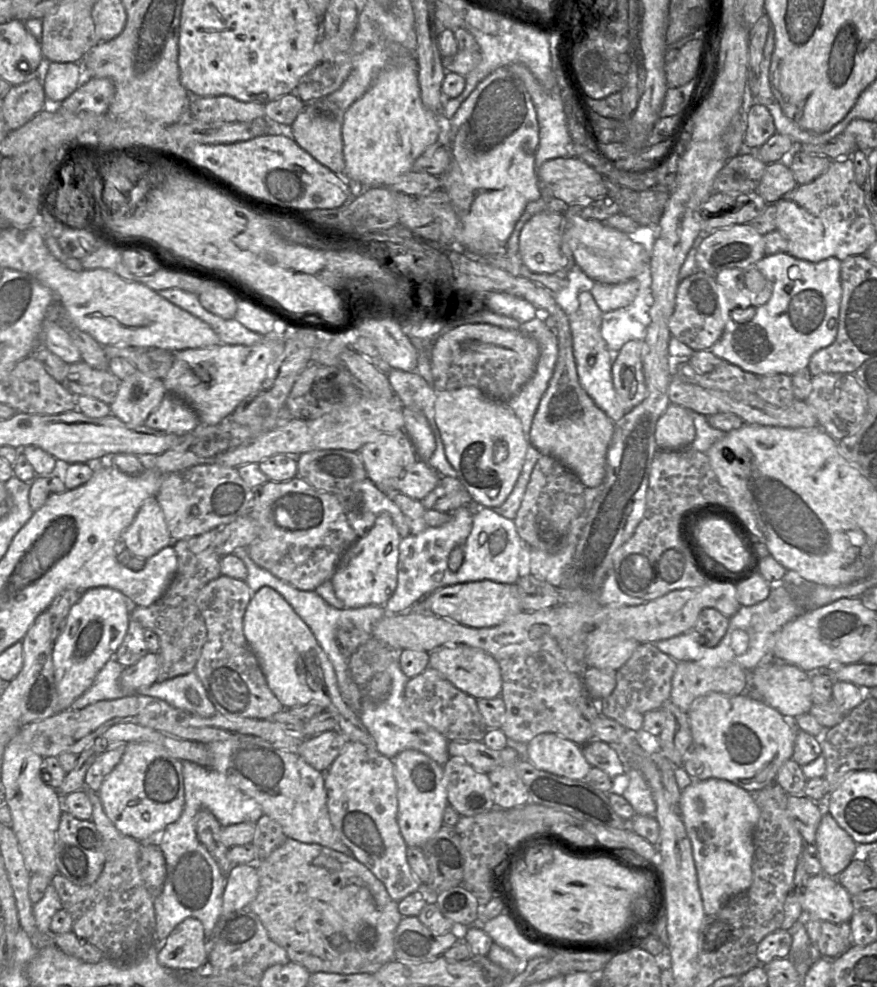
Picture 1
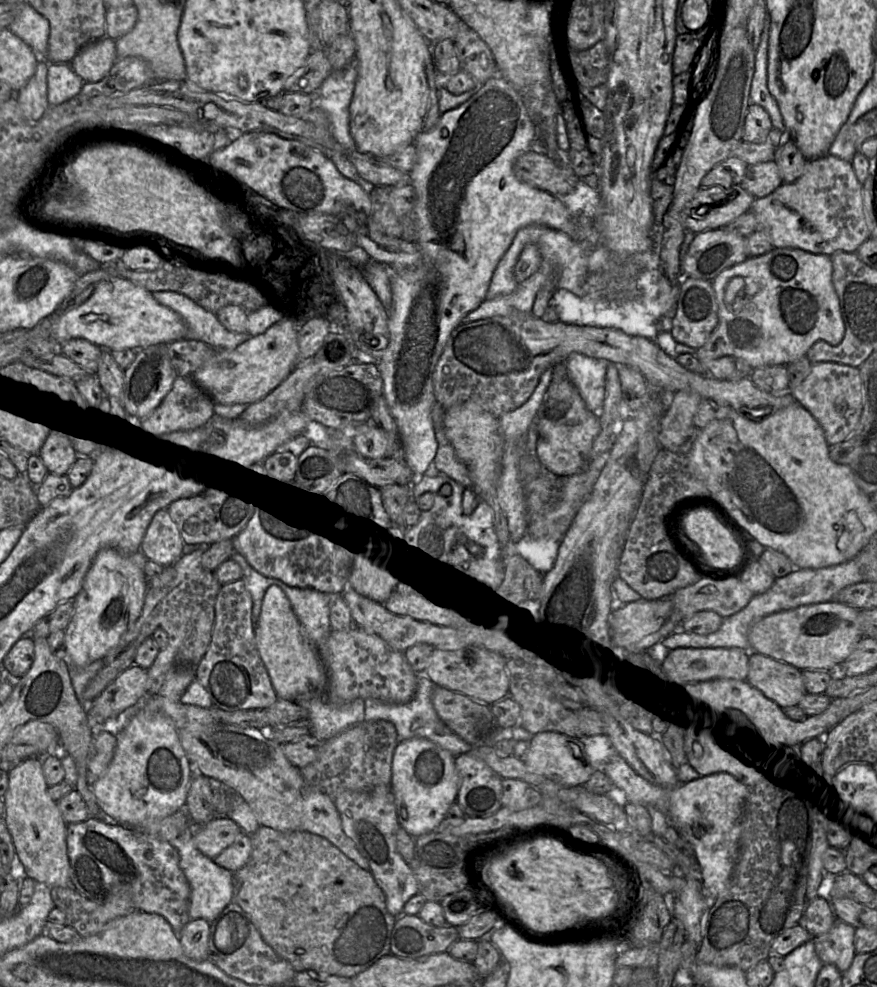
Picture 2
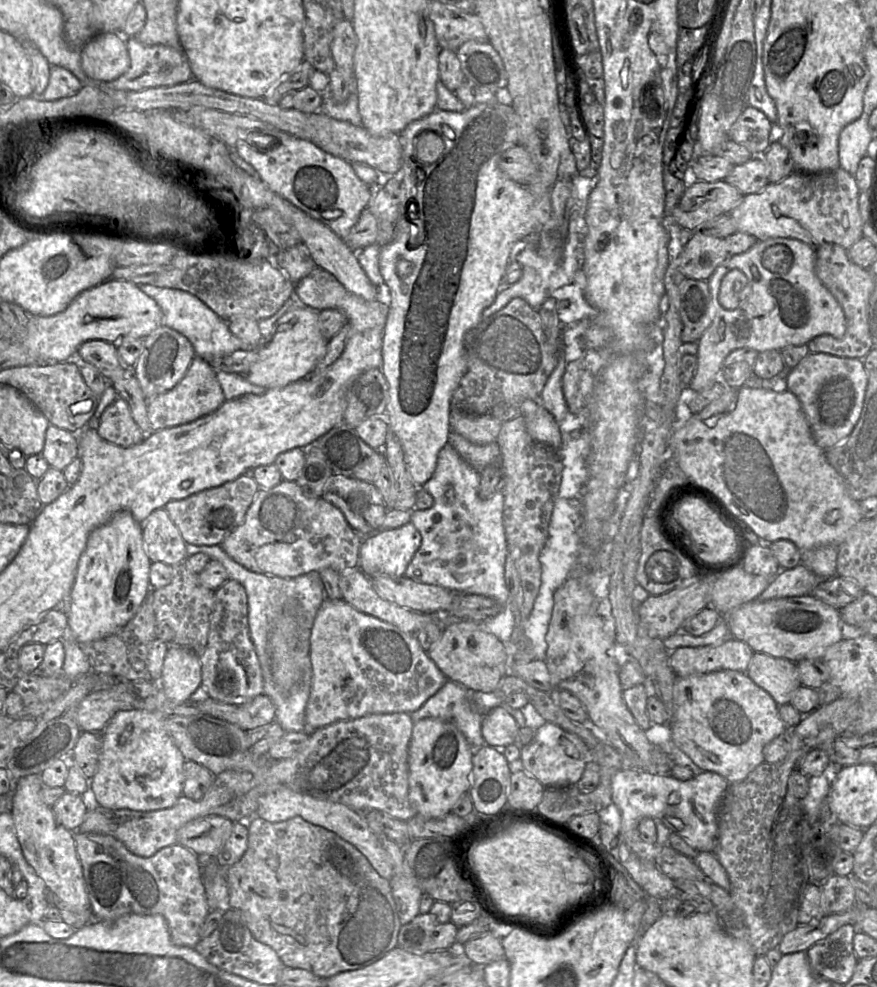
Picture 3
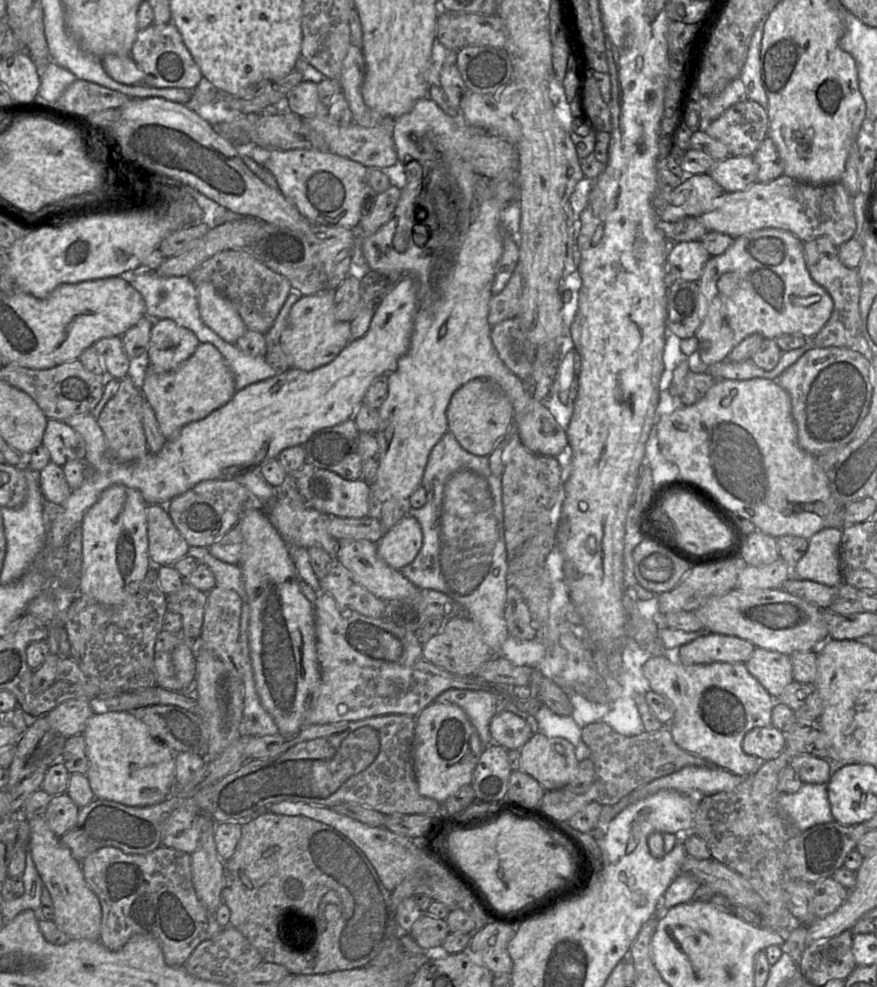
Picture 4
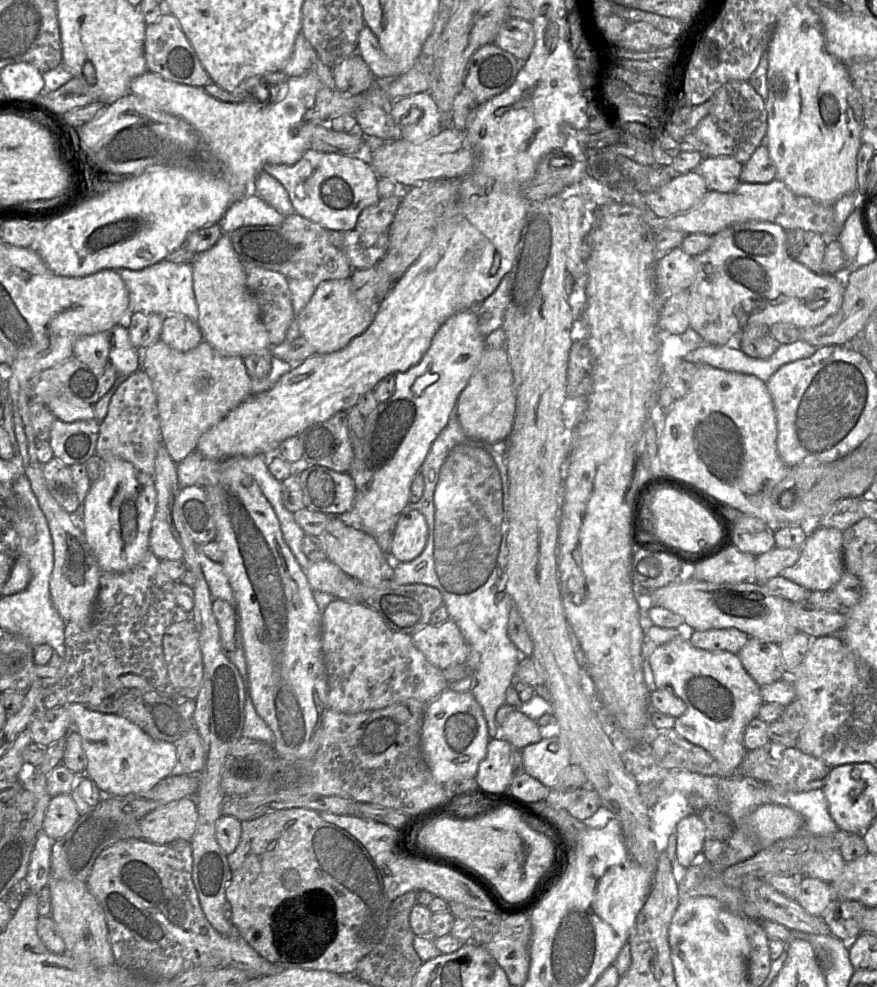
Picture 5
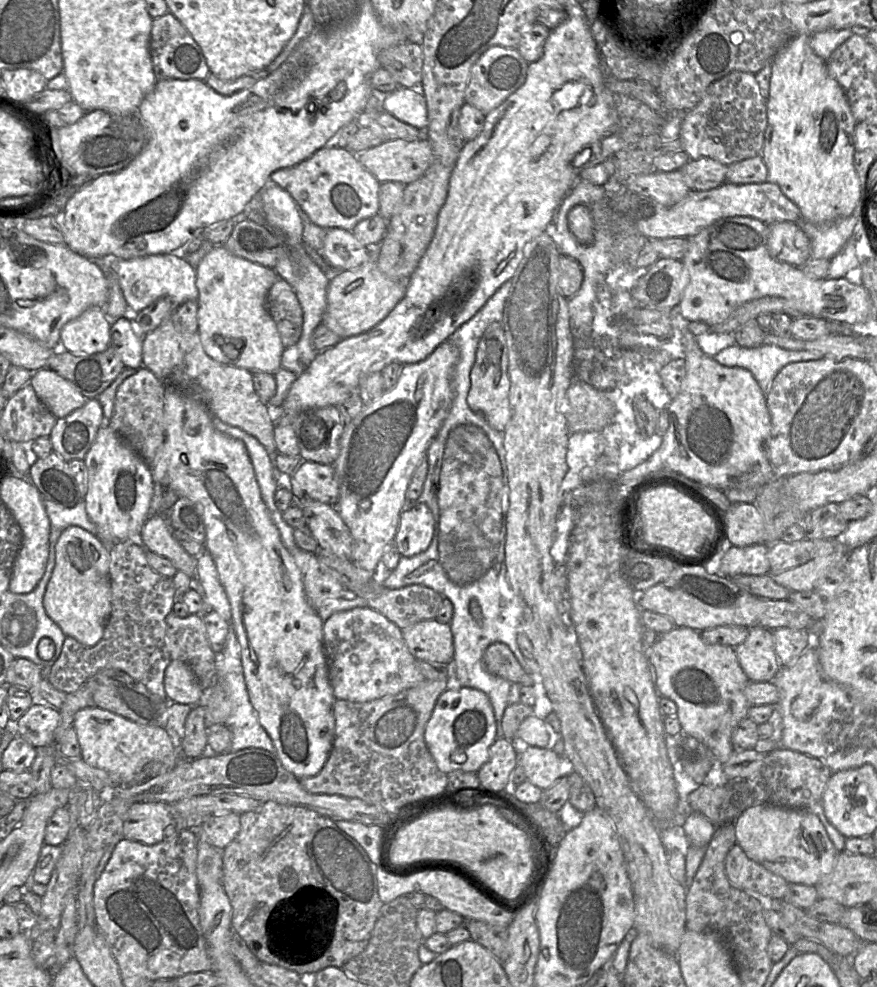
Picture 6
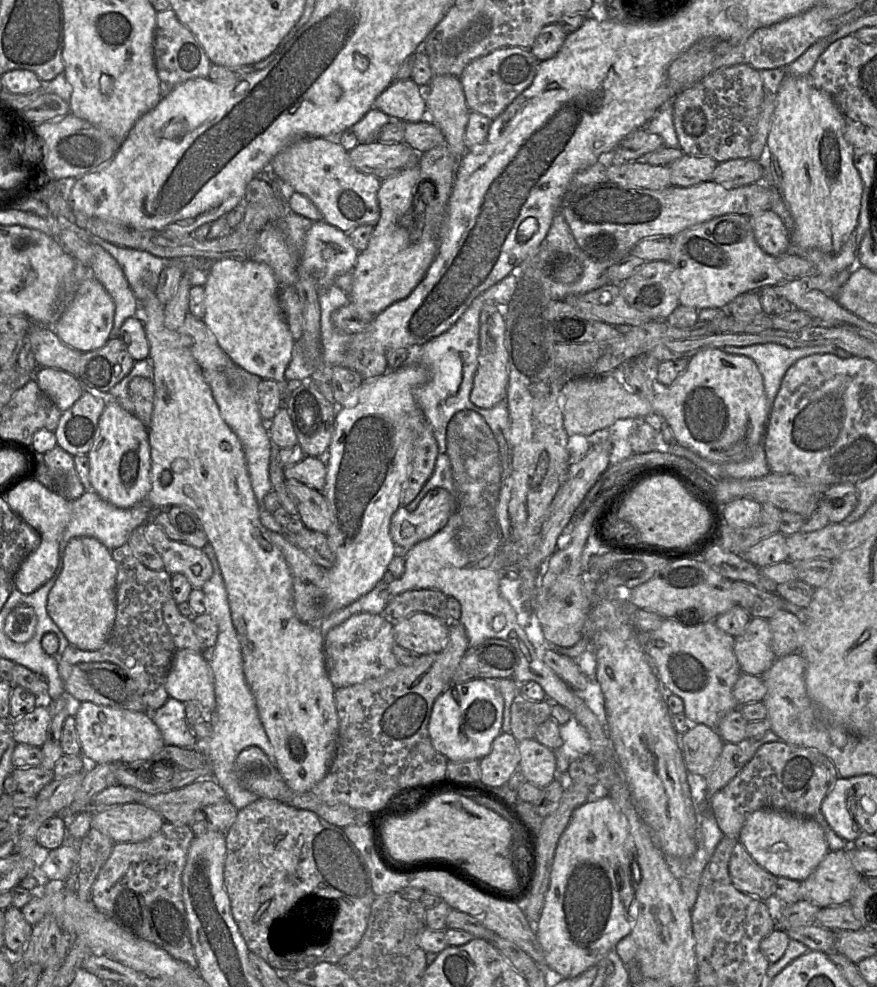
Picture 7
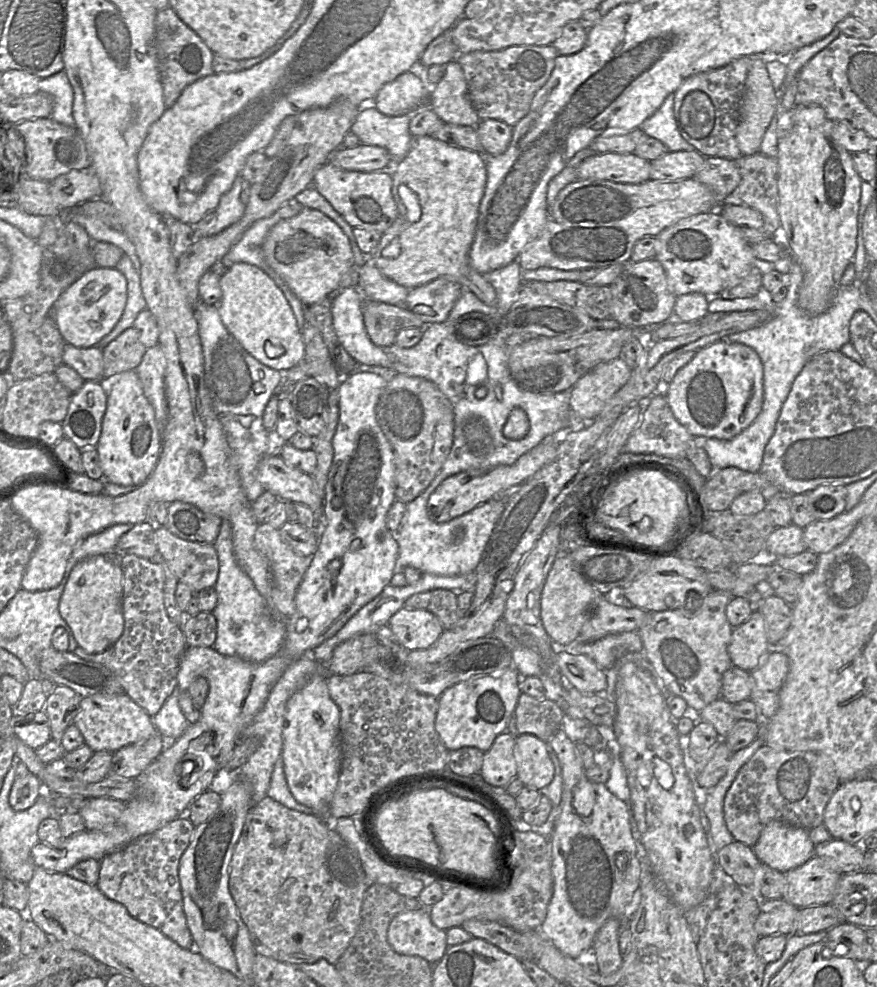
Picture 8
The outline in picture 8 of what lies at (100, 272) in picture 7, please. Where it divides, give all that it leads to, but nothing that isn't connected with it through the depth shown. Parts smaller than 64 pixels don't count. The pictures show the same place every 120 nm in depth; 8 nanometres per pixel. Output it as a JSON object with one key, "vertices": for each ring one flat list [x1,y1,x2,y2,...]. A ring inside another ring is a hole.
{"vertices":[[123,255,116,265,116,269,123,273,127,280,127,301,123,313,115,327,104,336,96,347,103,349,117,338,123,331,132,327,139,312,146,309,146,302,141,289,140,271,134,268,131,259]]}

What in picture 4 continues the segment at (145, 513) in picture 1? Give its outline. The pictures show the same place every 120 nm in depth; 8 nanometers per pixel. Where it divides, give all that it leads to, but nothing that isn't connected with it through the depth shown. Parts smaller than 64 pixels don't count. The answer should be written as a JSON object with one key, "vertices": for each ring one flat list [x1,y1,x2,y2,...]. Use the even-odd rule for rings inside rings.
{"vertices":[[161,505,147,506,149,558,152,568,170,566,187,556,188,544]]}

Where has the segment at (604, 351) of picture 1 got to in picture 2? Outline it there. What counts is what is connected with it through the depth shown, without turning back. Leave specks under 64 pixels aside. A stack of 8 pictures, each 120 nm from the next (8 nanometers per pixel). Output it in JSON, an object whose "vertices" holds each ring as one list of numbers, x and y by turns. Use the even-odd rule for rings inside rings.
{"vertices":[[572,353,566,360,571,382,578,390,586,407,599,413,605,399,605,380,609,361,590,357,581,353]]}

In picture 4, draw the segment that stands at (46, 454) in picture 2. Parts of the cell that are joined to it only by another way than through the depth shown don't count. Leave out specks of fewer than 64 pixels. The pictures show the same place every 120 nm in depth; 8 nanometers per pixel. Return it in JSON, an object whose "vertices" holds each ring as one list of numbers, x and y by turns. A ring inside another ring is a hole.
{"vertices":[[48,419,42,444,49,451,50,461,61,467,70,461,84,461,86,455,86,446,82,436,60,420]]}

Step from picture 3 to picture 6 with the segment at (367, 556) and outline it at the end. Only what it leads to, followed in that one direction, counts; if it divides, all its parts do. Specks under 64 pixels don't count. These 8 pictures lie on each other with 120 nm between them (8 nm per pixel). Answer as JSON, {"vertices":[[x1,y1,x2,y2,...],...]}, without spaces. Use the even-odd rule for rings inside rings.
{"vertices":[[424,503,400,513,394,544,401,556,411,557,425,551,434,534,434,518]]}

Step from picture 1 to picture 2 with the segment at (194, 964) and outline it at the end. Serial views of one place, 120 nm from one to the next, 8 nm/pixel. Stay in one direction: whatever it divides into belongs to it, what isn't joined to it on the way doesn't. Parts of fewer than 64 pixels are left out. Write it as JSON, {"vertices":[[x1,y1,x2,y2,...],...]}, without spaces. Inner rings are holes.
{"vertices":[[190,920,178,934,184,954,195,961,207,960,209,932,206,920]]}

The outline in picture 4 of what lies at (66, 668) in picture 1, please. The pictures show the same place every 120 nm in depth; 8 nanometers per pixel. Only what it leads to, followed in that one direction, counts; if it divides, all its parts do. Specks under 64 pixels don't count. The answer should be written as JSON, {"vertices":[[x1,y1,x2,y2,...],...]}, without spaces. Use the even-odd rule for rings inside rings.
{"vertices":[[115,484,105,489,82,520,82,567,79,593,105,605,130,599,152,567,149,558,147,506,142,494]]}

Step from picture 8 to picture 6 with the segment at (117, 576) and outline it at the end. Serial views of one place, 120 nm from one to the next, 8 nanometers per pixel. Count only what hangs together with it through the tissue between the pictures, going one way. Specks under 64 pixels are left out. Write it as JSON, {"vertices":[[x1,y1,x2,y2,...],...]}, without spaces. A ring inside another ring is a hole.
{"vertices":[[70,526,60,535,55,554,55,567,43,598,44,609,65,636,94,646,102,639,111,613,109,547,87,530]]}

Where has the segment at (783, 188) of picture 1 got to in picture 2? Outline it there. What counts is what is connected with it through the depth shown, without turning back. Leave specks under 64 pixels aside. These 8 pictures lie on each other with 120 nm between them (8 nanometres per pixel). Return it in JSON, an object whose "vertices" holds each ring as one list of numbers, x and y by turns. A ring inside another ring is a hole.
{"vertices":[[771,160,748,166,740,187,756,199,768,196,782,184,778,166]]}

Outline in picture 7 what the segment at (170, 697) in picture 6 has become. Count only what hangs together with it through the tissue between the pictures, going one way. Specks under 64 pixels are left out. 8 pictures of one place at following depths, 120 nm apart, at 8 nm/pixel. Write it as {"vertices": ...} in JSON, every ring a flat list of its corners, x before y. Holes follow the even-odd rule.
{"vertices":[[176,650,165,687,169,697,182,702,197,701,207,715,213,714,216,706,214,675,203,653]]}

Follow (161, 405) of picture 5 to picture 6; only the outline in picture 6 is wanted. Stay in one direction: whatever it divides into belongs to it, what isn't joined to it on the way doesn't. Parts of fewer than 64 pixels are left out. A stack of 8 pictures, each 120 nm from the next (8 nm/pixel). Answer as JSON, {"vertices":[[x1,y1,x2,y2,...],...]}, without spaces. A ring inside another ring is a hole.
{"vertices":[[168,315,158,327,142,337,142,367,150,370,162,382,178,387,200,401,213,417,217,417,222,422,238,427,254,436,264,446,273,462,274,457,278,454,273,434,274,413,255,392,252,373,244,368,213,360,204,351,197,332,182,333,178,331,170,315]]}

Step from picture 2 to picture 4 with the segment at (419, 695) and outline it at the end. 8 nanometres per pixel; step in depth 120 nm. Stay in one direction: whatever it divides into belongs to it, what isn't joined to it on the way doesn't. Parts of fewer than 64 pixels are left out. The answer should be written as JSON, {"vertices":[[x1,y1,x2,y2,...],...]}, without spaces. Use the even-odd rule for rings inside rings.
{"vertices":[[448,689,441,693,433,703,453,704,460,707,477,731,483,745,491,745,492,736,489,725,496,714,496,696,492,691]]}

